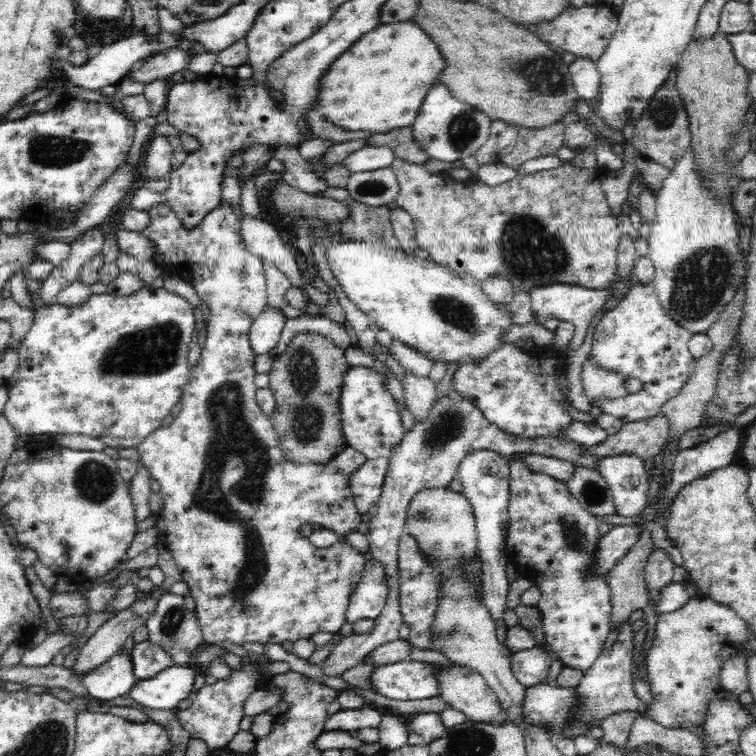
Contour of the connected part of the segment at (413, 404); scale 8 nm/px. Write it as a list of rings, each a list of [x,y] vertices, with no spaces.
[[[408,373],[403,389],[407,408],[412,413],[414,420],[423,423],[428,418],[434,398],[436,398],[434,383],[428,377],[416,377]]]

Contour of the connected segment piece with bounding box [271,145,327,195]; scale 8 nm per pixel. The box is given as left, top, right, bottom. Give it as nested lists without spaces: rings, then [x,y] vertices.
[[[277,146],[271,156],[284,166],[282,179],[290,186],[312,195],[319,195],[322,190],[326,190],[326,181],[312,173],[309,162],[300,156],[298,146]]]

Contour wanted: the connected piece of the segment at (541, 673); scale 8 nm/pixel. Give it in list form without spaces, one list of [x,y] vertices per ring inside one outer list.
[[[536,647],[511,655],[510,668],[516,680],[521,682],[522,686],[530,688],[545,682],[551,662],[548,654]]]

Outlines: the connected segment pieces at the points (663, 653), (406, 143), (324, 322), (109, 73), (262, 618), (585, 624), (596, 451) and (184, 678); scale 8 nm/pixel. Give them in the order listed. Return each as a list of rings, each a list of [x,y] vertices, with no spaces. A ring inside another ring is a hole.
[[[699,595],[689,598],[682,608],[674,612],[659,614],[655,630],[652,650],[647,661],[652,700],[646,704],[643,716],[670,730],[688,729],[689,726],[703,727],[708,705],[723,688],[720,674],[723,662],[730,657],[742,655],[745,659],[753,655],[754,651],[747,652],[745,645],[755,637],[754,633],[746,621],[743,621],[729,606]]]
[[[407,126],[387,133],[371,135],[366,139],[366,144],[377,147],[388,146],[394,152],[395,158],[404,160],[409,164],[424,164],[429,159],[425,150],[418,146],[413,137],[412,127]]]
[[[305,314],[285,321],[276,348],[272,348],[272,352],[268,353],[270,358],[273,361],[277,359],[287,349],[287,345],[295,334],[306,331],[316,332],[329,338],[340,349],[345,350],[351,345],[351,337],[347,336],[346,330],[340,326],[340,323],[335,323],[324,316]]]
[[[163,31],[158,36],[158,40],[149,40],[149,38],[139,36],[135,32],[129,32],[120,40],[114,41],[113,44],[101,45],[101,47],[102,50],[94,58],[90,58],[85,64],[82,64],[82,66],[71,65],[65,59],[66,50],[60,49],[60,52],[58,52],[58,62],[54,64],[54,69],[58,73],[66,74],[69,83],[76,87],[100,91],[102,87],[118,85],[127,73],[132,70],[132,65],[138,62],[138,60],[146,59],[149,55],[154,55],[155,53],[162,53],[171,47],[178,47],[178,42],[174,39],[174,36],[170,36],[170,34]]]
[[[158,204],[148,208],[150,215],[150,224],[143,228],[140,232],[150,243],[156,248],[154,252],[155,261],[165,273],[176,273],[186,282],[189,282],[202,303],[206,307],[205,313],[209,320],[207,327],[207,337],[204,348],[201,350],[201,356],[195,367],[191,368],[188,382],[184,385],[181,396],[182,408],[174,421],[167,426],[161,425],[153,430],[142,442],[138,443],[137,454],[141,463],[150,471],[151,478],[159,482],[160,494],[164,497],[164,508],[159,511],[160,520],[155,523],[158,527],[159,536],[166,536],[164,542],[170,550],[170,554],[176,561],[176,567],[180,571],[182,582],[188,586],[188,594],[194,599],[194,614],[201,628],[203,635],[203,643],[206,645],[216,645],[223,641],[244,646],[244,644],[256,644],[256,642],[267,644],[279,644],[284,642],[296,642],[296,640],[311,640],[312,636],[318,632],[338,633],[342,625],[347,621],[345,614],[349,605],[349,598],[354,592],[354,587],[358,585],[365,572],[365,567],[370,561],[369,556],[365,552],[360,552],[351,545],[337,541],[330,548],[317,549],[307,538],[300,535],[300,527],[304,522],[312,523],[315,527],[326,528],[338,534],[338,537],[348,535],[350,532],[356,531],[361,523],[361,515],[357,512],[353,502],[353,496],[349,485],[349,476],[362,466],[366,460],[365,455],[361,451],[352,447],[346,447],[339,451],[338,454],[329,462],[323,465],[318,463],[290,463],[281,453],[281,447],[278,446],[278,435],[273,428],[271,418],[262,412],[255,399],[256,386],[254,385],[254,353],[250,343],[248,342],[248,332],[253,320],[267,307],[267,278],[265,277],[265,268],[263,267],[263,259],[257,254],[252,254],[245,245],[243,236],[241,235],[240,219],[232,209],[224,208],[217,205],[216,208],[210,210],[208,214],[201,220],[200,224],[194,228],[186,228],[178,215],[168,209],[164,204]],[[174,258],[186,258],[180,262],[179,266],[174,264]]]
[[[521,454],[510,456],[508,477],[508,521],[505,550],[508,560],[516,567],[520,577],[540,586],[542,598],[538,608],[541,616],[545,643],[558,653],[564,666],[585,671],[605,650],[613,637],[611,628],[610,589],[605,576],[594,576],[594,562],[598,545],[597,516],[580,507],[562,481],[550,475],[533,471],[526,466]]]
[[[662,414],[646,420],[623,424],[621,429],[607,435],[604,442],[594,446],[582,445],[584,457],[604,458],[618,455],[637,455],[645,462],[663,451],[669,436],[668,420]]]
[[[174,663],[143,681],[137,681],[129,690],[134,702],[152,710],[173,710],[178,702],[193,695],[196,674],[188,664]]]

